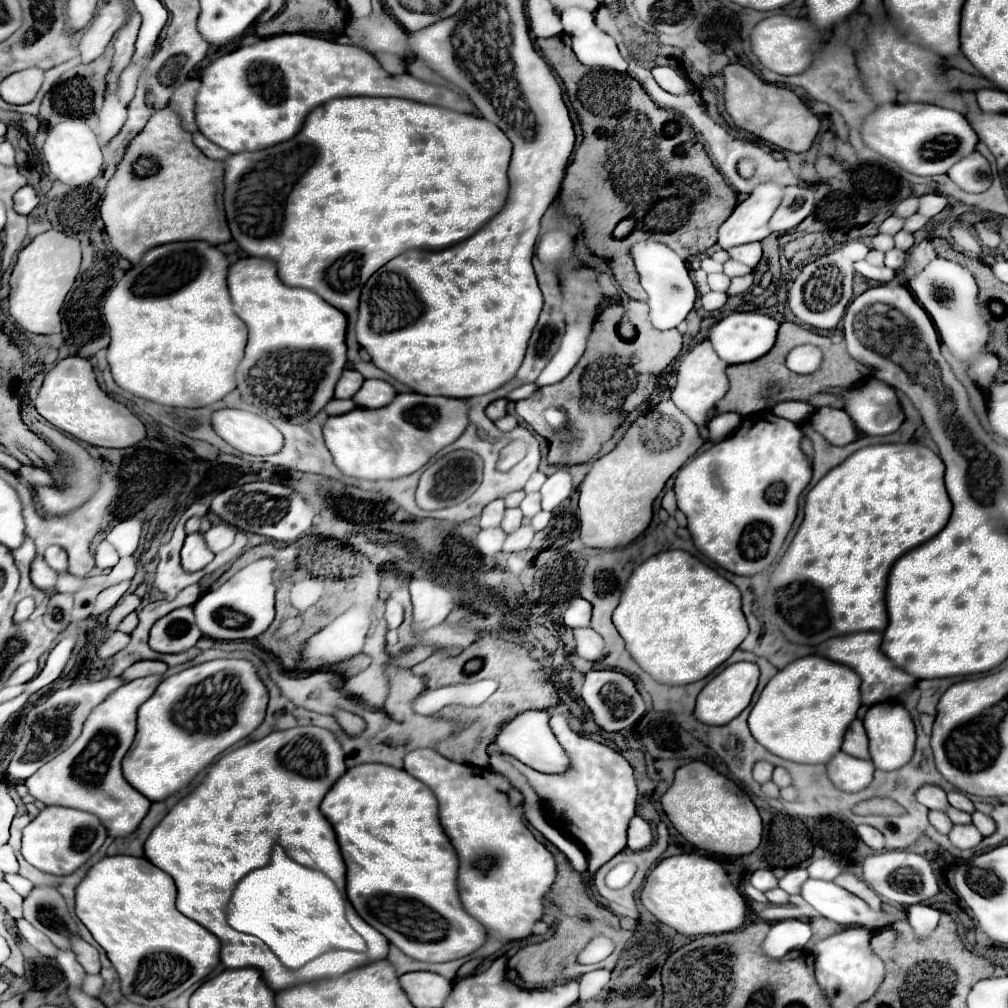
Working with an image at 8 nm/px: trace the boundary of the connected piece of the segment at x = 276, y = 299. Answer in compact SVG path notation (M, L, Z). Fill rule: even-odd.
M244 257L232 263L228 267L228 291L232 297L234 313L248 327L248 343L244 357L252 363L254 357L264 357L268 351L284 347L284 343L300 343L300 339L312 339L316 347L324 347L324 351L332 355L332 367L336 367L336 371L346 365L346 315L332 309L314 291L290 289L282 285L276 275L276 265L272 261Z

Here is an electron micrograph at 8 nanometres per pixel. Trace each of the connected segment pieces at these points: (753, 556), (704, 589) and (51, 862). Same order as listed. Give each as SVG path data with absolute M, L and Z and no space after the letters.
M762 411L744 417L730 437L692 457L678 469L674 481L678 509L686 515L688 531L700 553L736 575L756 575L772 565L796 519L798 497L812 479L810 459L800 449L802 437L800 425L776 417L772 411Z
M662 551L640 563L626 583L612 623L626 641L632 659L652 679L666 685L686 685L704 679L722 665L748 635L748 623L740 609L740 591L736 585L686 551Z
M46 807L30 821L22 837L22 857L36 869L52 875L70 875L84 865L104 843L106 831L96 815L70 809L70 807Z

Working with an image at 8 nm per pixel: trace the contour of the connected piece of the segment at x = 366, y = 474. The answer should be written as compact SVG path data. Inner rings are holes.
M400 393L382 409L352 409L344 415L328 417L322 435L332 461L342 475L384 481L400 479L418 471L440 449L454 443L466 425L468 405L462 399Z

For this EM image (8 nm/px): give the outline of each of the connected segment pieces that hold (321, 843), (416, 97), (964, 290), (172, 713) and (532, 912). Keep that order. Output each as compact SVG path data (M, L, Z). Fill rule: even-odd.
M292 727L286 731L274 731L260 741L246 743L244 747L226 753L214 765L210 765L204 781L188 797L178 801L168 811L168 815L152 829L150 837L144 843L144 857L174 879L174 883L178 887L178 897L176 897L178 911L182 915L186 915L188 919L200 923L202 927L206 927L210 933L214 933L220 939L222 963L228 969L240 969L240 967L260 969L264 973L264 981L268 983L268 987L272 987L272 991L282 991L292 985L292 969L286 969L280 963L280 959L276 955L272 955L272 951L268 951L268 947L262 949L264 953L224 953L224 947L226 947L226 951L230 951L230 945L240 941L240 937L244 935L244 933L232 931L232 927L228 927L228 923L224 919L224 911L226 911L228 899L232 897L232 891L236 889L238 881L244 875L248 875L250 871L268 865L268 857L272 853L272 847L280 841L282 841L280 845L288 851L288 855L296 863L316 869L316 871L322 871L324 875L332 877L332 881L336 883L338 889L346 887L346 865L340 855L336 833L332 831L332 825L326 823L328 819L324 819L324 815L320 811L316 811L316 803L322 803L324 795L336 783L336 779L342 775L342 771L346 771L344 751L342 751L340 743L336 741L336 737L328 729ZM282 747L286 747L282 761L284 761L284 765L290 763L292 771L282 767L278 761L278 751Z
M294 33L294 35L274 35L260 39L254 45L240 47L228 55L218 57L212 65L204 69L202 85L196 93L196 125L202 135L206 135L212 143L226 149L228 153L240 151L258 151L264 147L272 147L276 143L284 143L284 139L292 139L296 131L300 131L300 123L304 123L304 115L318 107L320 103L334 97L352 97L352 95L370 95L370 97L402 97L418 103L438 105L460 113L472 113L476 107L470 99L460 97L458 93L424 83L410 73L404 75L388 75L374 55L366 53L354 45L340 45L328 39Z
M934 259L922 273L918 273L914 279L910 279L908 287L912 289L914 297L918 299L918 303L926 309L926 313L932 317L940 339L944 345L948 345L948 349L970 363L968 375L970 379L988 395L992 395L992 391L996 391L996 387L992 387L994 383L994 375L998 371L998 357L992 357L984 351L984 345L988 341L990 329L986 325L986 321L980 315L980 307L976 303L976 295L978 295L978 285L974 281L974 277L970 275L970 271L958 263L946 261L946 259Z
M216 659L184 669L164 679L154 695L138 709L138 733L132 749L122 761L126 781L150 801L162 801L188 785L198 771L208 767L216 755L248 737L262 721L268 705L268 691L254 665L244 659Z
M434 749L410 751L404 757L404 771L430 787L438 799L440 823L462 861L462 907L484 925L488 937L500 941L518 941L528 937L534 923L544 917L544 897L556 879L556 861L524 823L524 795L498 773L450 761Z

